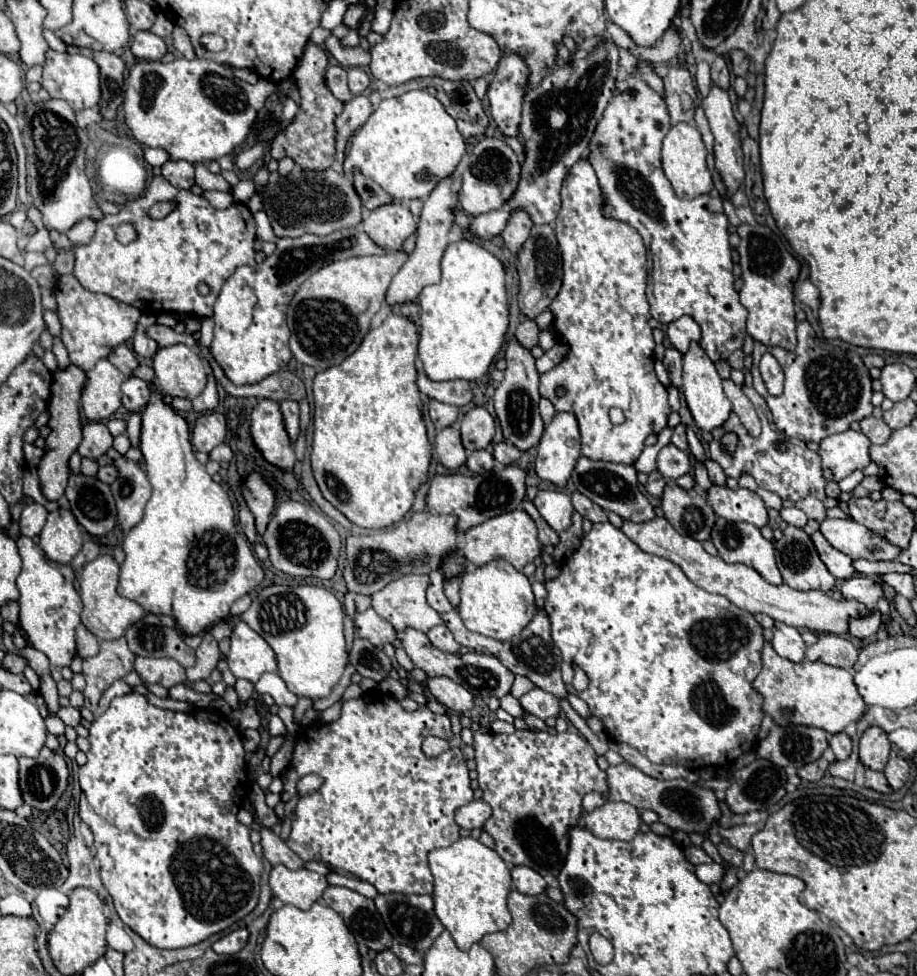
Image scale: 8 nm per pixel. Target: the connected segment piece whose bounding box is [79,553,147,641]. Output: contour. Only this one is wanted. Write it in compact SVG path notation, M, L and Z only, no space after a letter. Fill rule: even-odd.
M103 553L95 561L87 563L79 575L81 599L83 599L81 621L99 641L113 641L123 637L133 623L137 623L147 615L147 611L141 605L117 593L117 581L119 581L119 565L109 553Z

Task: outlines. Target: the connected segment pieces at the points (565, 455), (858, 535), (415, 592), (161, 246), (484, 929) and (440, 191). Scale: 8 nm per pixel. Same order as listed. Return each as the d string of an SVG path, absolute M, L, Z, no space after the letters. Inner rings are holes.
M555 413L537 447L535 471L543 481L565 487L581 455L581 435L573 413Z
M825 519L821 523L821 533L835 549L849 555L851 559L893 561L901 553L897 545L889 543L879 533L853 519Z
M405 575L405 577L397 579L397 581L391 581L381 591L373 593L373 597L371 597L373 599L373 609L383 619L387 619L395 629L405 629L405 625L409 625L413 629L419 629L419 631L427 633L431 627L443 623L441 615L433 607L429 607L427 599L425 599L427 583L429 583L427 575Z
M161 175L153 177L153 181L149 183L149 189L145 193L147 193L145 197L127 201L125 207L117 215L103 215L97 221L97 231L87 245L73 245L65 233L59 233L55 229L49 231L53 247L57 251L61 249L61 251L69 251L75 255L73 275L91 293L109 295L121 303L137 307L141 313L153 315L153 317L155 317L155 313L157 315L159 313L175 313L175 315L185 313L185 315L195 315L195 317L211 317L215 299L217 299L223 283L233 275L233 271L239 265L255 265L253 213L245 207L245 227L243 227L243 203L233 203L231 207L227 207L223 211L213 209L205 197L197 197L191 191L173 187ZM159 201L177 201L177 207L165 219L151 219L149 209ZM121 223L131 223L137 231L137 239L131 241L129 245L121 245L115 239L115 231ZM199 283L209 285L209 289L211 289L209 295L199 295L199 291L197 291Z
M473 837L459 839L443 849L429 853L429 869L433 873L433 901L435 915L443 927L453 935L461 951L481 941L487 933L503 931L511 923L507 909L507 895L511 891L511 873L505 861L489 847Z
M449 175L437 183L437 187L431 191L431 195L427 197L427 201L423 205L423 211L419 217L419 227L417 227L415 249L389 285L389 291L387 291L387 303L389 305L395 305L395 303L401 305L407 301L417 301L417 297L425 285L439 281L439 277L441 277L439 263L441 263L441 257L445 253L445 247L449 245L447 237L449 237L449 231L451 231L451 225L455 219L453 211L457 207L459 207L459 201L457 201L457 193L453 191L453 175Z

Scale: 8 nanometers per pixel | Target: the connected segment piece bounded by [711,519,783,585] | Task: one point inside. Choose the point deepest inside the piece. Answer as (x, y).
(736, 542)

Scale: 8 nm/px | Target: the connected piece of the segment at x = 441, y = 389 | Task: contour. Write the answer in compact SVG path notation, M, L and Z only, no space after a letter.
M419 373L417 387L429 399L435 399L435 401L441 401L441 403L449 403L449 405L455 405L455 407L469 405L471 397L473 397L469 381L463 381L463 379L435 383L435 381L429 381L429 377L425 373Z

